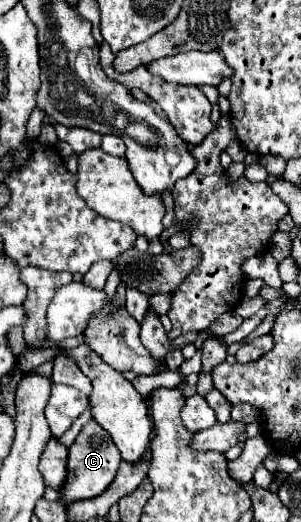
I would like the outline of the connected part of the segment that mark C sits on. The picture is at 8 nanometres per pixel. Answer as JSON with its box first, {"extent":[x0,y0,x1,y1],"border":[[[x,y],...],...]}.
{"extent":[60,420,122,504],"border":[[[90,420],[80,430],[74,444],[68,448],[68,478],[66,478],[66,486],[60,494],[62,502],[68,504],[72,500],[92,498],[92,496],[98,496],[100,492],[104,492],[110,486],[110,482],[114,480],[120,462],[122,462],[120,452],[116,448],[116,444],[112,442],[112,438],[108,436],[108,432],[104,432],[104,428],[96,420]]]}

